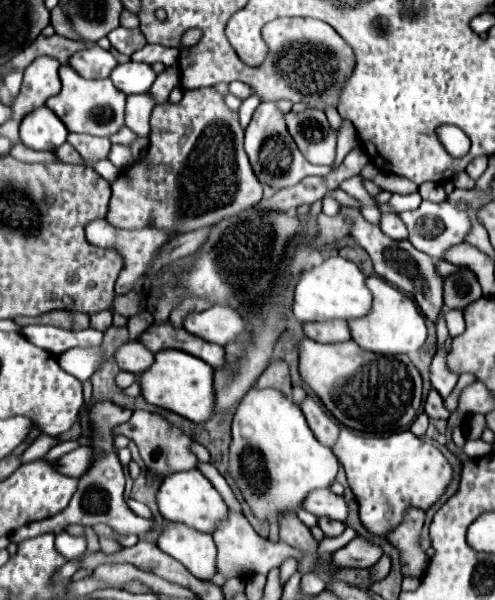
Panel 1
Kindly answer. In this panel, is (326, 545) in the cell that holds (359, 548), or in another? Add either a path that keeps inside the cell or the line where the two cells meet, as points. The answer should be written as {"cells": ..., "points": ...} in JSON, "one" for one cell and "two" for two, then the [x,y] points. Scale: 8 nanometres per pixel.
{"cells":"two","points":[[332,554],[336,552],[336,550],[340,550],[340,548],[346,546],[346,544],[348,544],[350,540],[353,540],[357,536]]}

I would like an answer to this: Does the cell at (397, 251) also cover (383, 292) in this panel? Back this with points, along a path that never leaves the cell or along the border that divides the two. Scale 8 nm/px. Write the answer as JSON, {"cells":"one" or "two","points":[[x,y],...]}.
{"cells":"two","points":[[375,275],[393,284],[399,291],[413,297],[419,306],[419,311],[423,313],[425,318]]}

